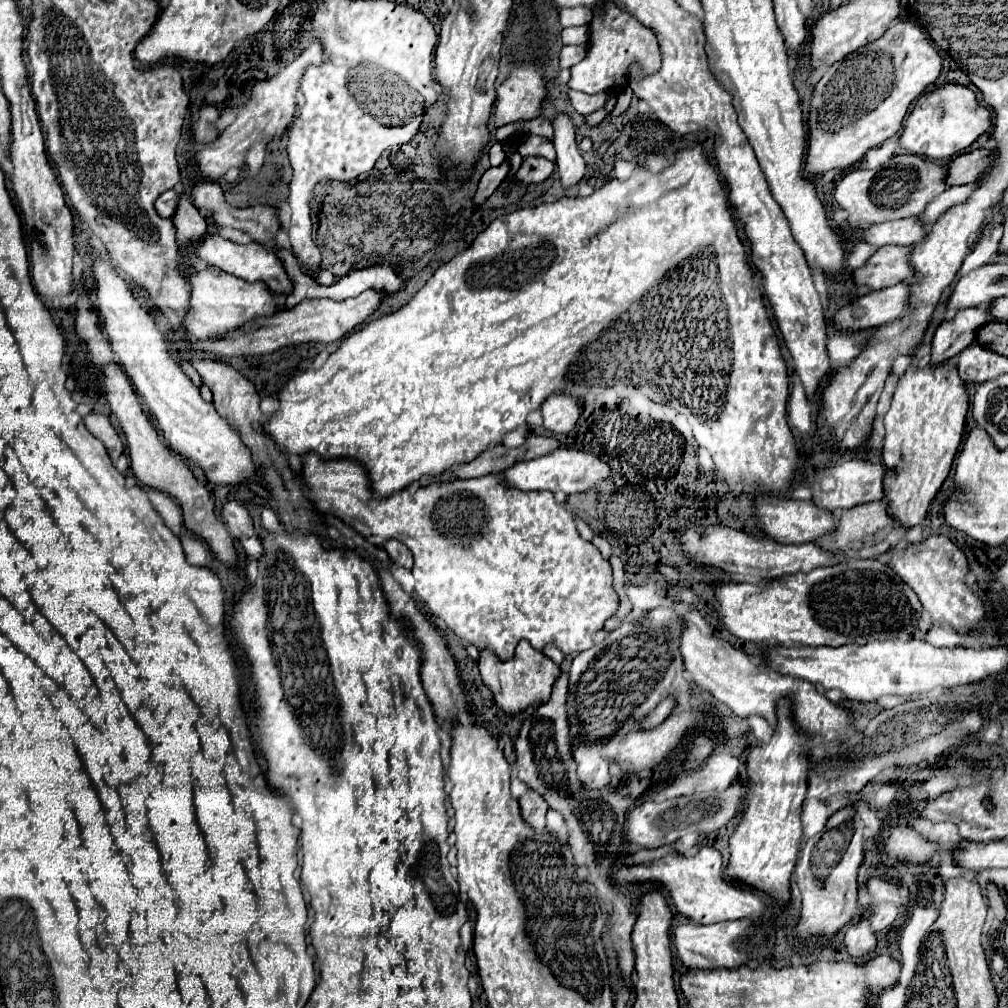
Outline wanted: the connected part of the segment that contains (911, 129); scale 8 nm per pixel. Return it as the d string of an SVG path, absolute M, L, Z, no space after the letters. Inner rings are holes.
M945 84L919 96L915 108L905 120L899 146L911 154L925 158L953 158L969 148L981 134L991 130L991 116L985 106L979 106L973 90L959 84Z

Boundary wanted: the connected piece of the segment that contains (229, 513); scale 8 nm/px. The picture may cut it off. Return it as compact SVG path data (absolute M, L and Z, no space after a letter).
M235 500L225 502L221 516L223 516L223 520L229 528L229 534L235 538L236 542L241 540L243 536L253 536L255 534L253 520L249 518L243 504L239 504Z

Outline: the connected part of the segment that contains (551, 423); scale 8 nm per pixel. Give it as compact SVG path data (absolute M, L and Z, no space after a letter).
M565 394L549 396L545 404L541 404L541 412L545 418L545 428L557 434L569 434L579 418L579 404Z

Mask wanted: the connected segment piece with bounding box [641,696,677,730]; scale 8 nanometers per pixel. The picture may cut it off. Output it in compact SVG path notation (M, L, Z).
M673 696L669 698L663 698L647 716L643 716L643 722L641 722L641 730L649 730L649 728L655 728L657 724L661 724L663 720L667 720L671 716L671 712L675 710L677 706L677 700Z

